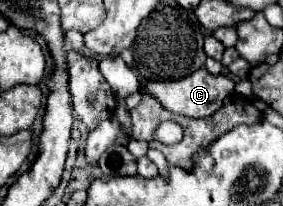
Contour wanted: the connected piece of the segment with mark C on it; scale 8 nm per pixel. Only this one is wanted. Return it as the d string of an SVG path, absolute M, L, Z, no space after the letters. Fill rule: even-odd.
M199 68L197 72L175 80L175 82L143 82L141 88L145 88L147 92L151 92L169 112L175 114L185 114L185 116L193 116L193 118L203 118L203 116L211 116L215 114L221 106L223 100L235 92L235 82L229 76L215 76L211 72L207 72L207 68Z

